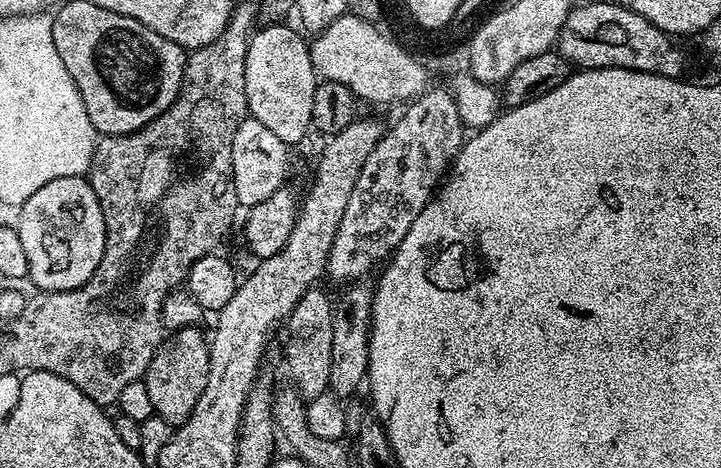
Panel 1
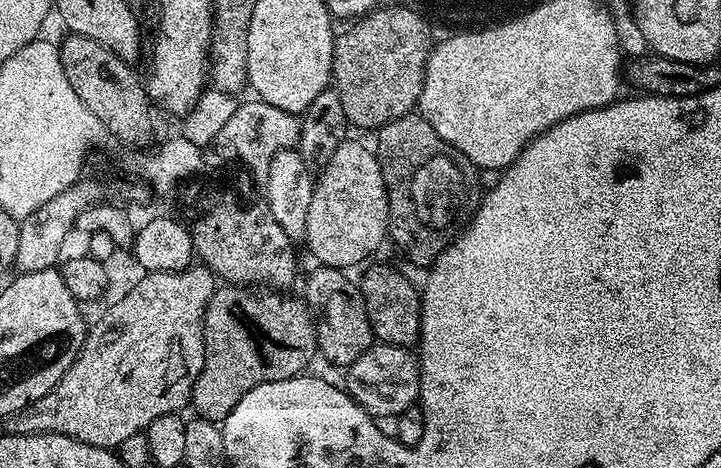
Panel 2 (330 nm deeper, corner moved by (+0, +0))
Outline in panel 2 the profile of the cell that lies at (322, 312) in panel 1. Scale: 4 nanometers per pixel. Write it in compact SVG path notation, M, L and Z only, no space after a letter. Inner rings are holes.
M316 266L304 284L303 299L312 309L316 325L316 347L319 355L332 364L347 366L354 363L374 343L370 318L366 314L366 302L362 298L357 281L347 280L339 268Z

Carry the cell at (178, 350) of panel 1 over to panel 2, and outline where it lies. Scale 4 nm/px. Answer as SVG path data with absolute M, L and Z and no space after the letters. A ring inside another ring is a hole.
M220 286L204 315L204 365L190 401L202 420L222 422L254 386L301 375L317 355L312 309L303 299L276 290Z

